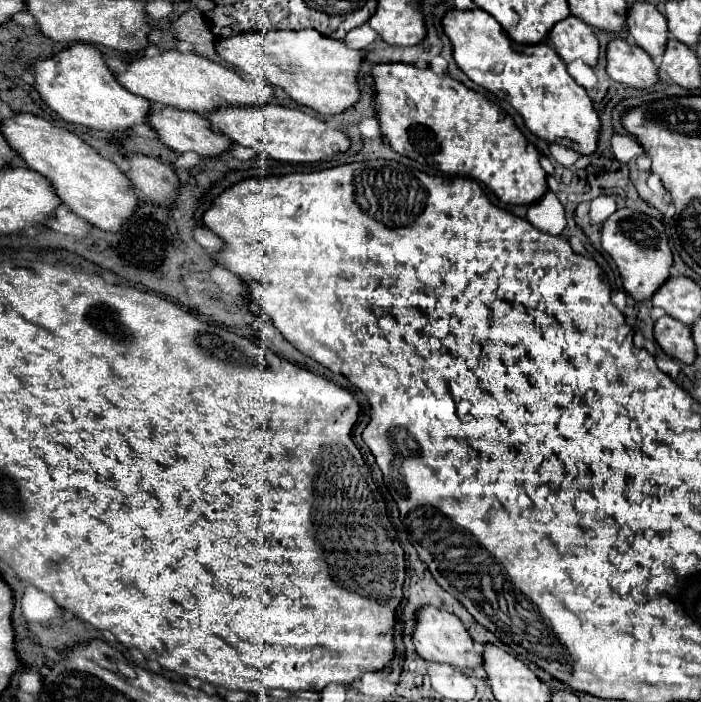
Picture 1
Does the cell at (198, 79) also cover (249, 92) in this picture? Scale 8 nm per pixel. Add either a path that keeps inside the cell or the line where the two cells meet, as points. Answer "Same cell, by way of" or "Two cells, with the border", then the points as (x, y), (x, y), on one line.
Same cell, by way of (223, 86)

